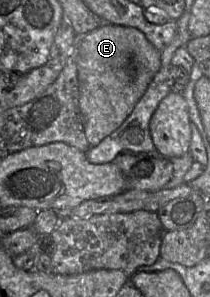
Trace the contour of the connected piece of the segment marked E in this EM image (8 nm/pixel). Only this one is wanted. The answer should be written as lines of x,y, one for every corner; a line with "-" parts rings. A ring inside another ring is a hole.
102,23
78,37
79,107
91,147
118,129
132,113
161,67
161,51
140,30

